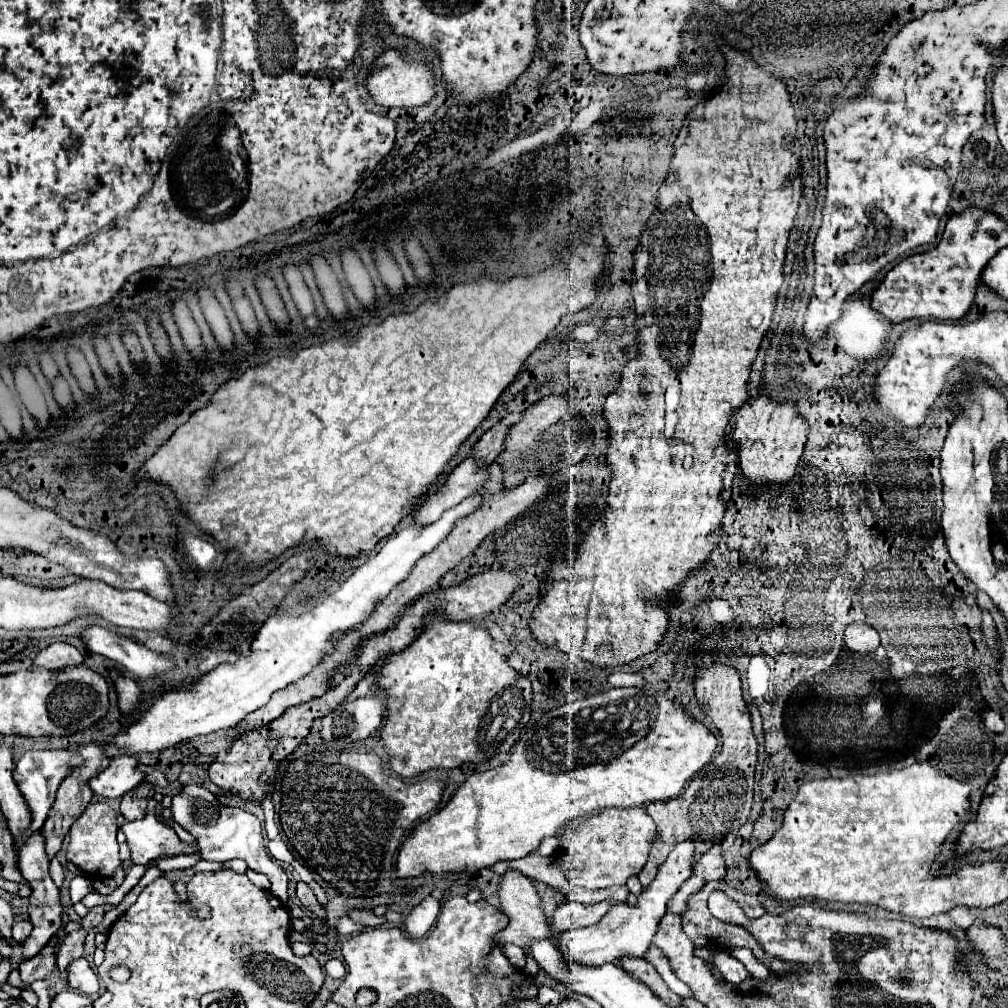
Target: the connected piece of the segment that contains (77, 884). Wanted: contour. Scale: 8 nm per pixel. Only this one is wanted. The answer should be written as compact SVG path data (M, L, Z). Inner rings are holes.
M73 876L69 882L69 894L71 894L71 902L79 902L83 896L87 896L89 892L93 892L93 880L85 878L85 876Z

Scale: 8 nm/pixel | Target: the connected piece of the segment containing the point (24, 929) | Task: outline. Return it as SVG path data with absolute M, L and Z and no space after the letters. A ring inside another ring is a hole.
M15 922L15 924L13 924L13 932L11 932L13 936L11 936L11 938L21 944L21 942L25 942L25 938L31 934L31 930L33 930L31 922Z

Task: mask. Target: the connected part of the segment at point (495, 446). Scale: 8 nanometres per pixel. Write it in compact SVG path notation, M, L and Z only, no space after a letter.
M495 424L489 432L483 434L483 438L475 444L471 456L481 458L485 464L491 464L497 460L497 456L503 452L503 444L505 444L505 436L509 432L509 426L505 424Z

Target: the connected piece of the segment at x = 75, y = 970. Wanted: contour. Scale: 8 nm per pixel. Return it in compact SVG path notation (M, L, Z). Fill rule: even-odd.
M77 958L67 966L67 982L71 988L93 996L99 990L99 976L91 970L85 958Z

